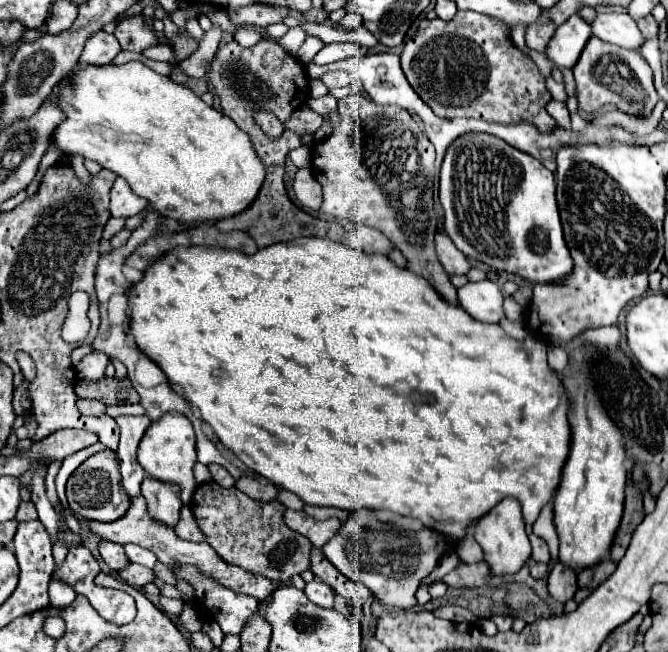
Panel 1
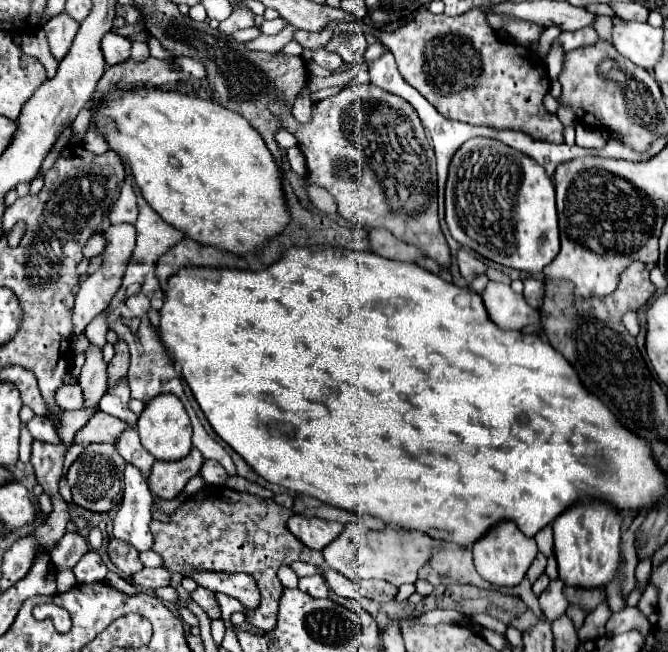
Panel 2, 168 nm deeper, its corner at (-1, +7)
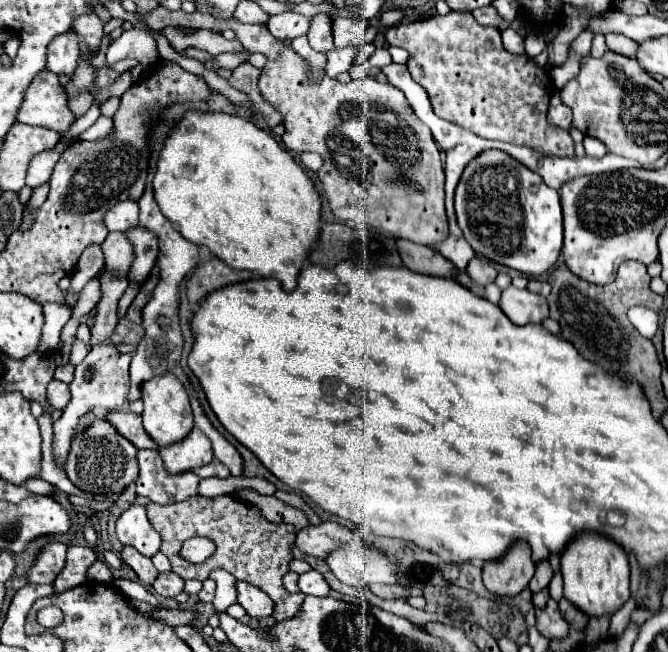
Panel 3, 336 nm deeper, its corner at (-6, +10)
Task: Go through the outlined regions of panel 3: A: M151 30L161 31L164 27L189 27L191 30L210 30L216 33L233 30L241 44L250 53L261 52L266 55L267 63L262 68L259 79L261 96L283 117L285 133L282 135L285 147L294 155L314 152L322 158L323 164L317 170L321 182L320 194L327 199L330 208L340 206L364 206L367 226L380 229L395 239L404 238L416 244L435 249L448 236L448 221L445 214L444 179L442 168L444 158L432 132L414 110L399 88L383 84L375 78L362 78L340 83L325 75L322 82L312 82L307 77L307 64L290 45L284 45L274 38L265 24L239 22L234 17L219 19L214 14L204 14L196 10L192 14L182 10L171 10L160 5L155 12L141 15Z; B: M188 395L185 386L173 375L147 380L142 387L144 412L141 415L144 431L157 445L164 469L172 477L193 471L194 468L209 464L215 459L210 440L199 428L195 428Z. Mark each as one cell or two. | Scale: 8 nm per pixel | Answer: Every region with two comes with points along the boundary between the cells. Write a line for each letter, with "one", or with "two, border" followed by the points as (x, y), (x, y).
A: one
B: two, border (194, 426), (178, 442), (159, 449)

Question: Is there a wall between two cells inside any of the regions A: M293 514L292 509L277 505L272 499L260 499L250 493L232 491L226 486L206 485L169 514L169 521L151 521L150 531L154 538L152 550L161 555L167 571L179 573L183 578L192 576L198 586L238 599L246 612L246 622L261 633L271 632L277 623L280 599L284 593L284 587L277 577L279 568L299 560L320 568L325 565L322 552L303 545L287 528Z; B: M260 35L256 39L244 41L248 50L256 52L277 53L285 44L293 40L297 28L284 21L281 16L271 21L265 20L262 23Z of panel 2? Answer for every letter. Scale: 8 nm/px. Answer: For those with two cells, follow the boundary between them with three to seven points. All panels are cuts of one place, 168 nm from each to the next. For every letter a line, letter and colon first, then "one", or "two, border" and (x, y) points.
A: two, border (191, 575), (197, 570), (246, 572), (255, 581), (259, 591), (257, 608), (246, 612)
B: two, border (288, 24), (277, 33), (260, 32)

